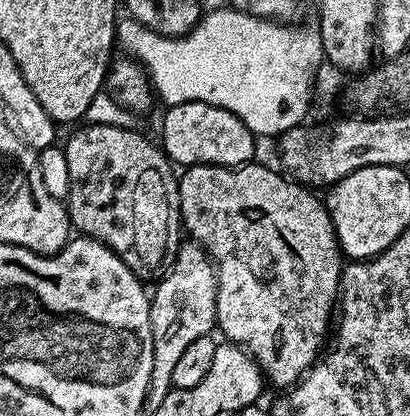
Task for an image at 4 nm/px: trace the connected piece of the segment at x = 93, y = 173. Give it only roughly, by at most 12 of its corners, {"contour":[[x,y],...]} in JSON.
{"contour":[[135,128],[65,142],[72,227],[158,279],[179,184]]}

